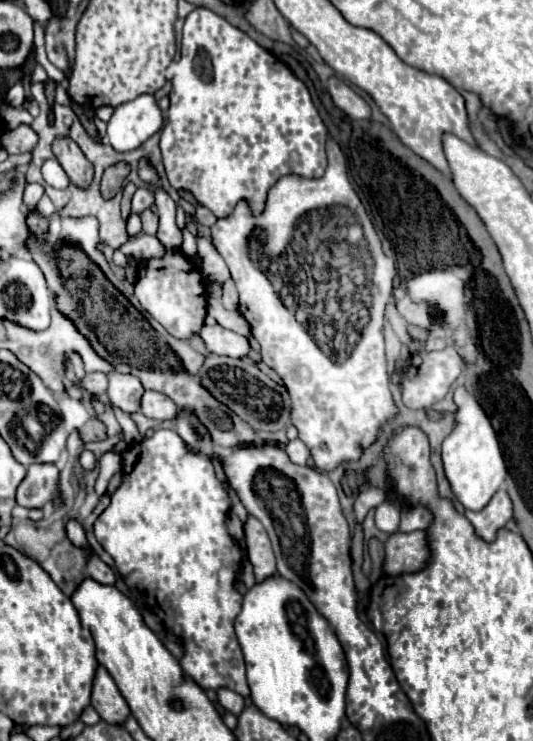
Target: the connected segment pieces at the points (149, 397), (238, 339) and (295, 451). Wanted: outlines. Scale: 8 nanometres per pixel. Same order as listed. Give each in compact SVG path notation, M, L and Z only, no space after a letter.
M145 391L141 397L141 413L157 421L173 419L173 413L177 413L177 405L157 391Z
M205 325L205 327L199 331L199 337L203 339L207 351L209 351L209 353L215 353L215 355L245 357L245 355L249 353L247 337L237 335L237 333L233 333L233 331L227 331L227 329L223 329L221 325L215 325L215 327Z
M301 441L287 443L285 453L289 455L289 459L291 459L295 465L305 465L305 463L307 463L307 459L309 459L309 449L307 449Z

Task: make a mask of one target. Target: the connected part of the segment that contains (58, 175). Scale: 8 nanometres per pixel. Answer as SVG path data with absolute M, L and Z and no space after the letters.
M47 159L47 161L43 163L43 171L45 171L47 183L49 183L51 187L65 189L65 187L69 185L69 179L67 179L67 175L65 175L65 171L61 169L61 165L59 165L57 159Z

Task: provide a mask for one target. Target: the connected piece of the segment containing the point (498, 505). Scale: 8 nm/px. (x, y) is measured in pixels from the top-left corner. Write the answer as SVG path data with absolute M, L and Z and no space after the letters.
M505 489L497 491L493 495L493 499L489 501L489 505L481 513L465 511L465 517L475 527L475 535L487 543L497 539L497 533L505 527L505 523L511 519L511 515L513 515L511 499L509 499Z

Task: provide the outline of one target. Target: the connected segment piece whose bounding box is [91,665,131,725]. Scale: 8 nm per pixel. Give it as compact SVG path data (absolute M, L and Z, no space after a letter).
M103 665L97 667L95 679L93 679L93 693L91 693L91 705L97 709L103 721L109 721L113 725L121 725L129 711L129 705L125 703L123 695L119 693L115 681L107 673Z

